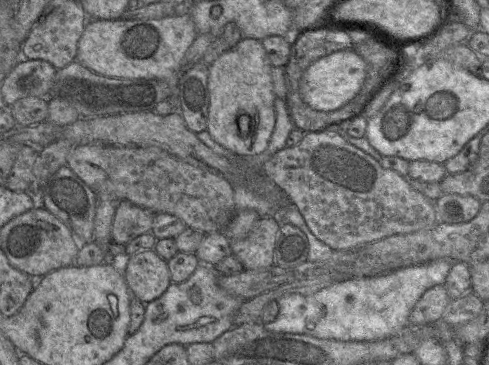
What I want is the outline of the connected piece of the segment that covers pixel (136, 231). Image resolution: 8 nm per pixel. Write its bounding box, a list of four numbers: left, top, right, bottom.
[111,200,155,245]

